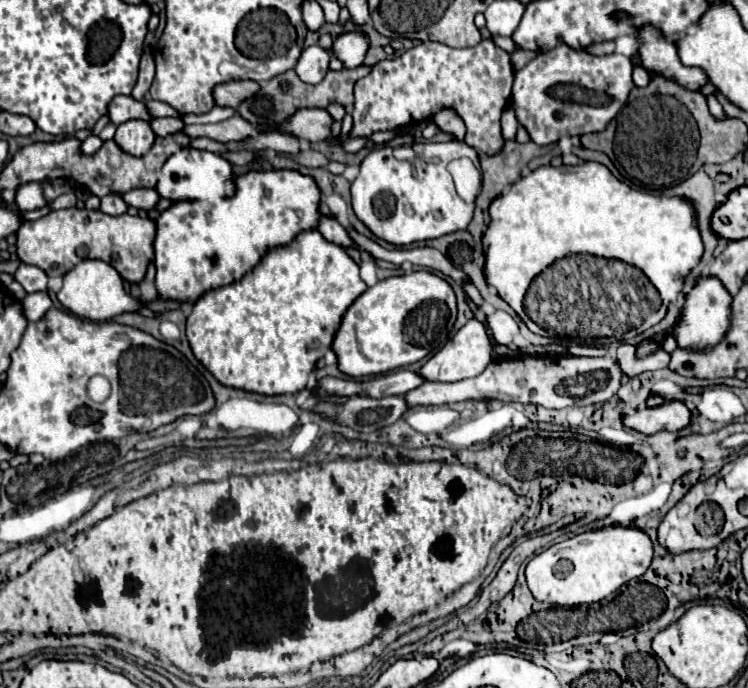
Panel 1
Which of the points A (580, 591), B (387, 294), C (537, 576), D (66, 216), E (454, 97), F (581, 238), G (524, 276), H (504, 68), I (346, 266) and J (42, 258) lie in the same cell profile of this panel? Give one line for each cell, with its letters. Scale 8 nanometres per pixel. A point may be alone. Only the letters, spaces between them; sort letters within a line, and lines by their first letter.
A C
B
D J
E H
F G
I

